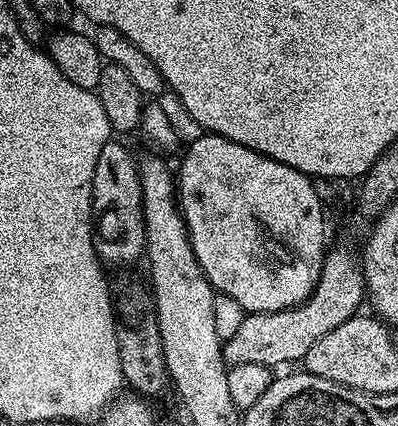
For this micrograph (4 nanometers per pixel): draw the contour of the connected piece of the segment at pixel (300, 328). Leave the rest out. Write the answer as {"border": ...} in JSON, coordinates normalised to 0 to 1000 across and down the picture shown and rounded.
{"border":[[[849,575],[809,606],[804,655],[784,692],[764,709],[714,730],[681,735],[621,735],[603,758],[593,786],[563,805],[570,859],[590,857],[719,857],[726,847],[756,850],[774,833],[774,815],[794,796],[814,796],[824,777],[844,777],[854,758],[884,749],[915,716],[922,695],[920,648],[910,634],[910,608],[897,582]]]}

